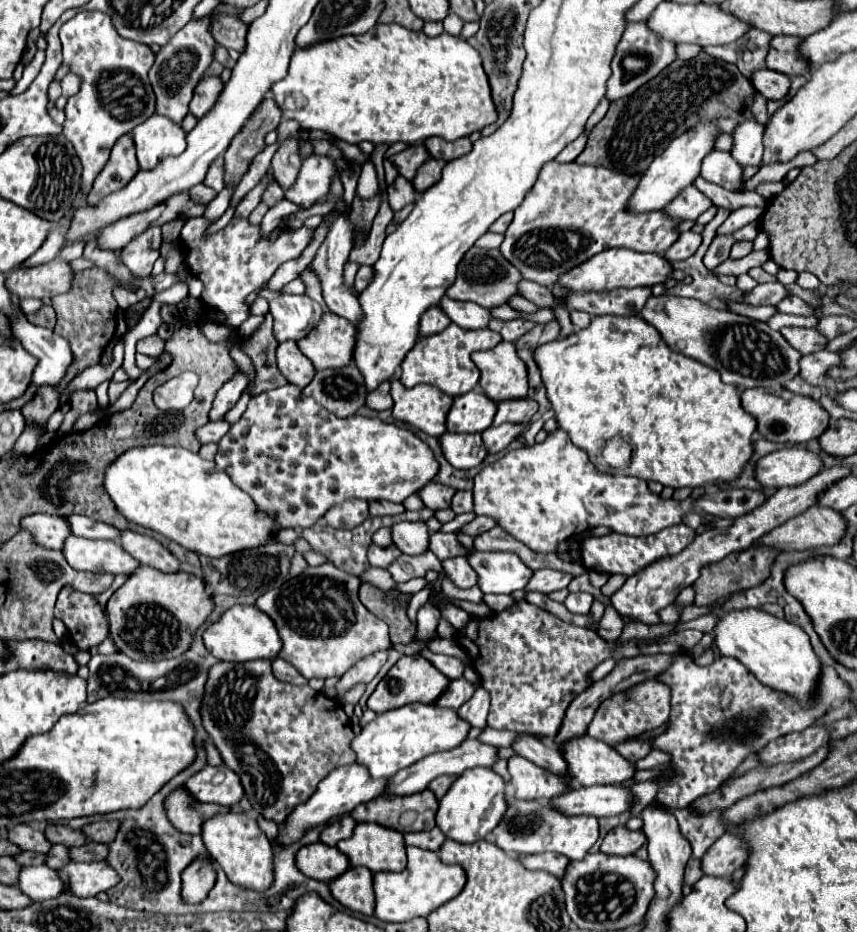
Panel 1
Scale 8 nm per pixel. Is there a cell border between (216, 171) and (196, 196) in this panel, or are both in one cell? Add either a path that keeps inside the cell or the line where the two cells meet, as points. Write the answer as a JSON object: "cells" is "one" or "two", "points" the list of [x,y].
{"cells":"two","points":[[203,183],[218,193]]}

